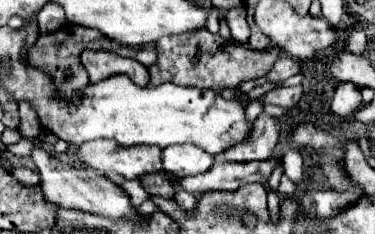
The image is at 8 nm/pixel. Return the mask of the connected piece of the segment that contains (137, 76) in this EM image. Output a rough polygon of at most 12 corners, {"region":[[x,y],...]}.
{"region":[[83,51],[91,83],[127,75],[147,87],[149,71],[139,61],[109,51]]}

